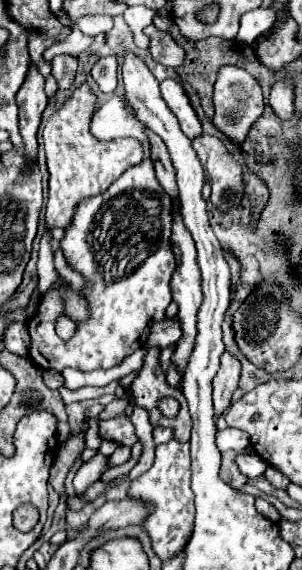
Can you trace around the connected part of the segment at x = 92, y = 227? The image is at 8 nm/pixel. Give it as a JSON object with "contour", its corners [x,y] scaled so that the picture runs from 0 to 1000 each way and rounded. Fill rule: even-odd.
{"contour":[[[411,167],[351,177],[305,205],[305,233],[318,233],[318,240],[450,240],[477,251],[483,275],[464,289],[424,296],[397,318],[377,318],[331,346],[272,353],[238,395],[219,402],[199,433],[225,465],[245,475],[265,475],[291,493],[291,504],[272,514],[298,528],[298,560],[258,570],[258,581],[232,598],[205,598],[179,581],[192,553],[212,549],[199,514],[139,521],[126,549],[93,563],[106,595],[99,630],[139,647],[205,651],[245,644],[265,651],[311,651],[384,644],[411,626],[477,605],[517,539],[536,532],[556,539],[570,528],[563,489],[583,472],[583,451],[563,426],[570,349],[517,318],[477,226],[483,216],[457,212],[444,188]]]}

